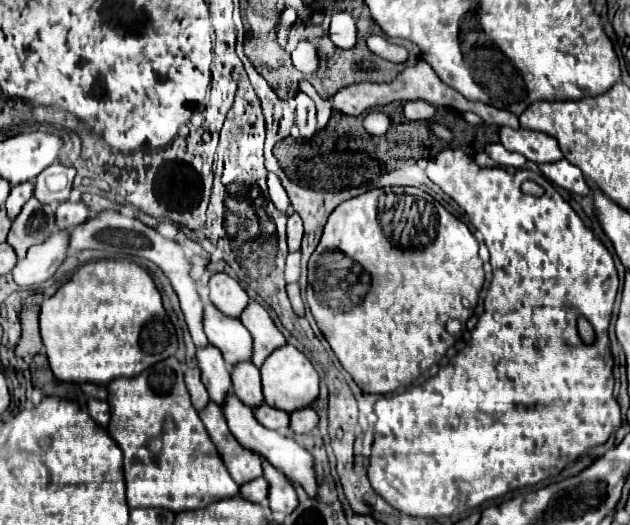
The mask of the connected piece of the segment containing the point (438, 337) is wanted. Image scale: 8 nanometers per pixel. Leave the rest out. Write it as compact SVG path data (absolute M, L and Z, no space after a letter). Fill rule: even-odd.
M387 186L387 188L373 188L373 190L369 190L369 192L361 194L361 196L355 196L351 200L347 200L345 204L339 204L333 210L333 214L329 216L329 220L325 224L325 232L321 236L321 242L319 242L317 250L311 254L311 258L309 258L307 302L309 302L309 308L313 312L313 316L315 316L315 322L317 322L319 330L323 332L323 336L329 342L331 350L339 358L341 366L353 376L357 386L365 394L389 394L389 392L395 392L401 386L403 388L411 386L421 374L425 374L431 366L435 366L445 356L445 352L455 344L457 338L451 336L445 330L445 324L447 324L449 318L457 318L463 324L467 322L467 318L473 314L473 310L477 306L479 290L483 286L483 280L485 280L485 274L483 274L483 262L481 262L481 258L477 254L477 240L463 222L459 222L433 196L429 196L427 192L423 192L419 188ZM401 208L405 208L405 214L399 212Z

